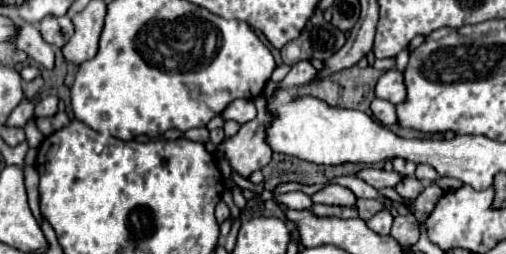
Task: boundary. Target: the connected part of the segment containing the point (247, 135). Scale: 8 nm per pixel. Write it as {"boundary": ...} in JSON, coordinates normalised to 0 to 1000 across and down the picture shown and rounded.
{"boundary":[[[512,378],[504,394],[508,409],[508,465],[480,488],[464,535],[453,551],[441,551],[437,567],[409,559],[409,598],[441,598],[457,661],[480,693],[492,701],[496,677],[516,669],[536,638],[536,583],[528,559],[520,559],[520,496],[528,496],[528,433],[520,433],[520,386]]]}

